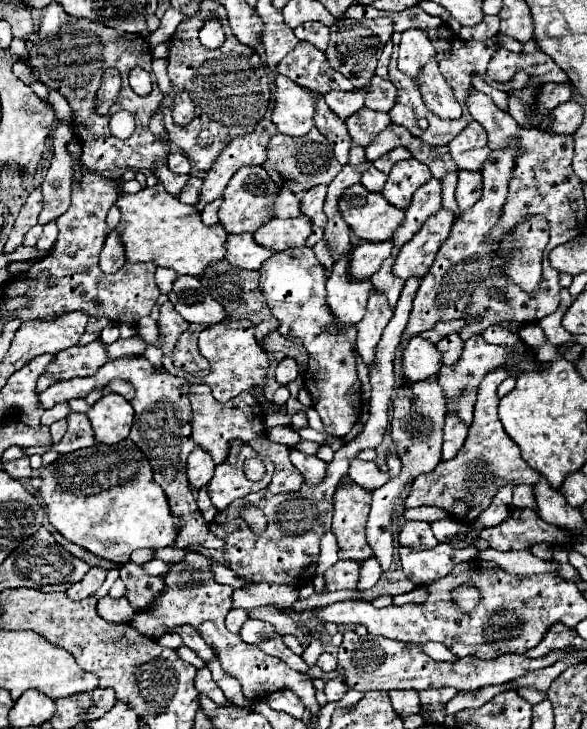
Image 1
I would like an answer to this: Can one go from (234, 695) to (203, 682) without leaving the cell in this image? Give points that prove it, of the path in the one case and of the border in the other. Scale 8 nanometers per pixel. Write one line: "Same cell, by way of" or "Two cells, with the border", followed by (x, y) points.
Two cells, with the border (206, 666), (209, 668), (209, 671), (211, 671), (212, 678), (219, 684), (219, 687), (221, 688), (221, 691), (225, 694), (225, 697), (232, 704)

